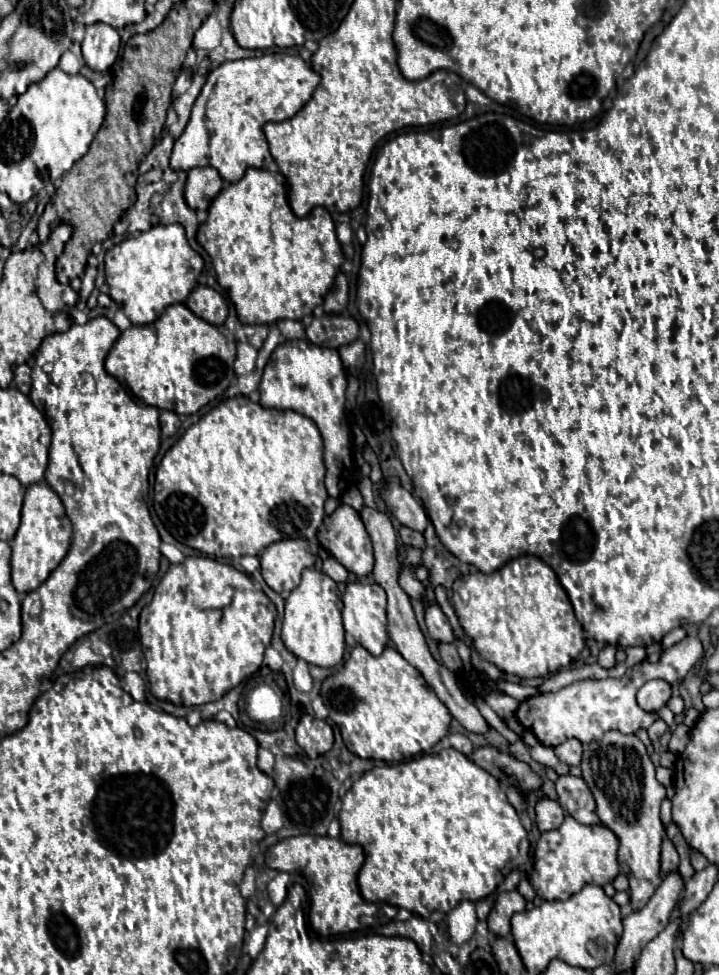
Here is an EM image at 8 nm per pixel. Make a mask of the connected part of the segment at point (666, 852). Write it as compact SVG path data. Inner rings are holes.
M664 839L664 843L662 843L662 871L668 875L668 871L676 871L678 865L680 865L680 859L678 859L674 845L668 839Z

